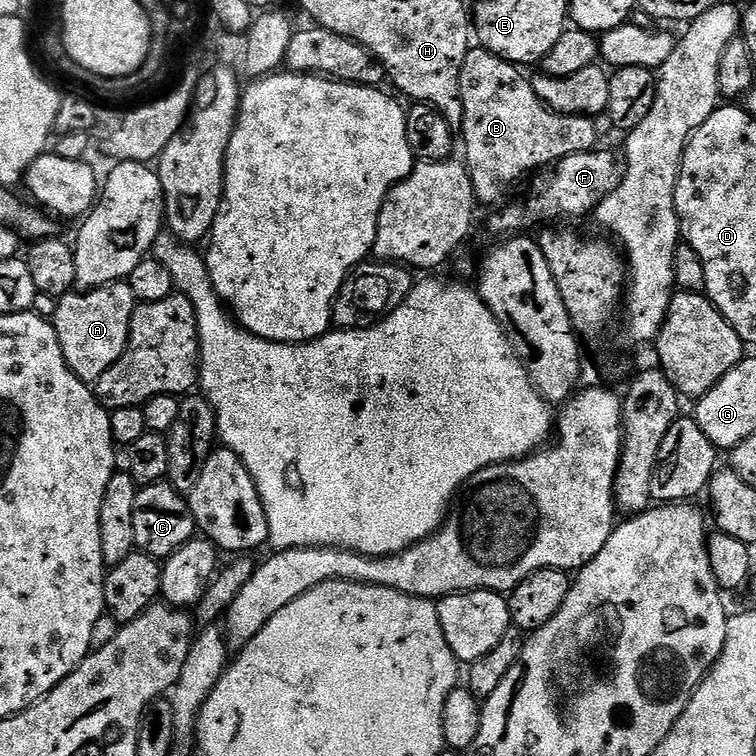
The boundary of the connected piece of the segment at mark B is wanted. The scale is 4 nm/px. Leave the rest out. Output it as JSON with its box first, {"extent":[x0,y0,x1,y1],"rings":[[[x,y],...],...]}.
{"extent":[459,46,597,205],"rings":[[[479,46],[473,47],[462,62],[460,97],[464,120],[459,131],[464,132],[463,159],[468,165],[468,173],[472,176],[472,189],[481,205],[499,205],[499,200],[507,194],[508,187],[518,183],[523,176],[528,176],[547,164],[555,166],[570,154],[591,152],[597,147],[597,121],[593,117],[564,116],[560,112],[553,112],[540,101],[538,94],[534,94],[531,79],[520,72],[523,71],[517,65],[506,62]]]}

